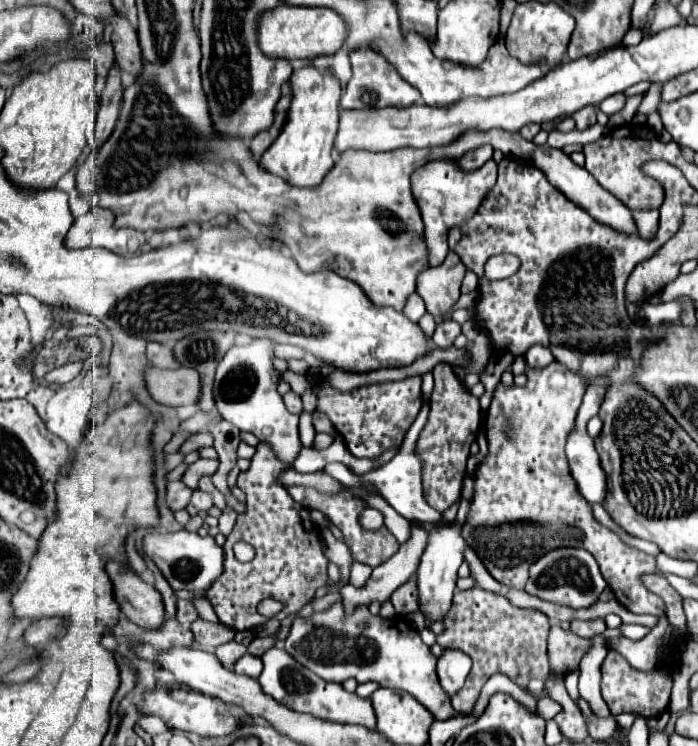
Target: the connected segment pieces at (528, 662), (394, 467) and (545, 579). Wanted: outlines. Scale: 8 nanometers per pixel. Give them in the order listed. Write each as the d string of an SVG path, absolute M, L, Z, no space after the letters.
M480 588L456 590L454 608L450 608L444 626L446 630L442 632L442 636L438 636L438 644L444 648L462 650L472 658L472 672L468 674L464 688L454 694L454 710L460 714L472 712L482 686L494 672L505 674L520 688L526 688L528 678L534 676L546 680L550 673L548 657L550 622L540 610L516 608L502 594L486 592Z
M424 404L422 406L422 410L418 412L418 416L416 416L416 420L412 422L412 426L408 428L408 432L406 432L406 436L404 436L404 440L402 440L402 446L400 446L400 450L396 452L396 456L390 460L390 462L386 462L386 464L382 464L380 468L376 468L376 470L370 470L368 474L364 474L364 476L356 476L356 474L352 474L342 462L330 462L330 464L326 464L326 468L324 468L324 472L328 472L332 478L336 478L338 482L342 482L344 486L364 486L364 484L374 484L376 488L378 488L378 492L380 492L380 496L407 520L417 520L422 522L440 522L440 512L436 512L434 508L430 508L428 506L428 502L424 500L424 492L422 492L422 482L420 482L420 476L422 476L422 462L420 462L420 458L418 458L418 452L416 452L416 446L418 446L418 436L420 436L420 432L424 430L424 426L426 426L426 418L428 418L428 404Z
M558 548L542 556L538 562L532 564L530 578L524 590L530 596L538 596L546 602L568 606L568 608L588 608L598 602L598 596L606 588L598 564L594 556L580 548Z

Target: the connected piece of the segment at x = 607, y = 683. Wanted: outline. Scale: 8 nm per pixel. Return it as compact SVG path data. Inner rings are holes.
M610 650L602 664L602 698L606 700L614 716L622 712L636 712L638 716L644 718L660 716L662 712L666 712L670 702L674 670L676 670L676 662L662 662L656 670L642 672L632 668L621 654Z

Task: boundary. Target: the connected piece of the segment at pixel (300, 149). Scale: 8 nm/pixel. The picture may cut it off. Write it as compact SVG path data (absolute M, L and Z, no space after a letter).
M306 66L296 70L290 76L292 82L292 104L288 110L286 126L282 134L274 140L274 146L266 150L260 158L260 166L280 176L284 182L296 188L316 188L324 180L326 172L334 166L330 156L334 136L338 130L338 100L340 100L340 84L328 70L318 70Z

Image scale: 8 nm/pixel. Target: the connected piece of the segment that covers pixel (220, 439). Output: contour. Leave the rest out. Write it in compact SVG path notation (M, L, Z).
M220 420L218 424L210 426L208 430L210 430L212 436L214 436L214 448L216 448L218 456L220 456L220 466L218 466L218 470L212 474L212 482L214 482L216 490L226 496L228 508L232 508L232 510L236 510L236 512L244 512L244 503L236 500L236 496L232 494L232 488L230 488L228 482L226 482L228 472L230 472L230 470L234 468L234 464L236 464L236 448L238 448L238 444L240 444L240 430L238 430L234 424L226 422L226 420Z

